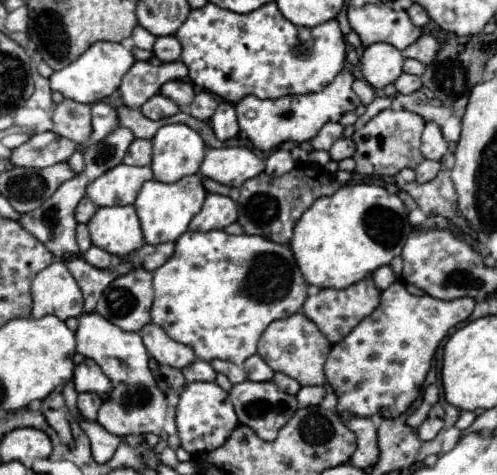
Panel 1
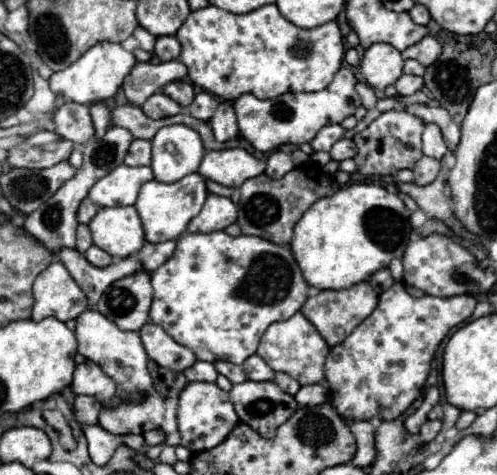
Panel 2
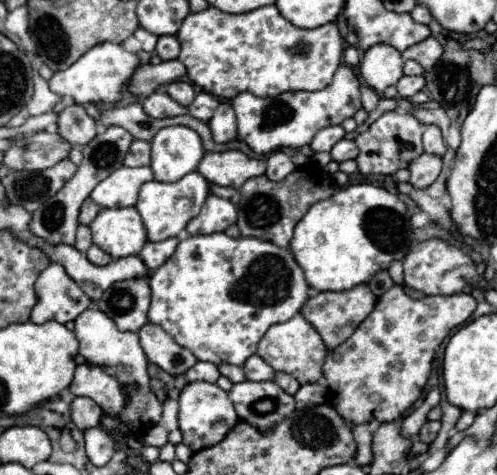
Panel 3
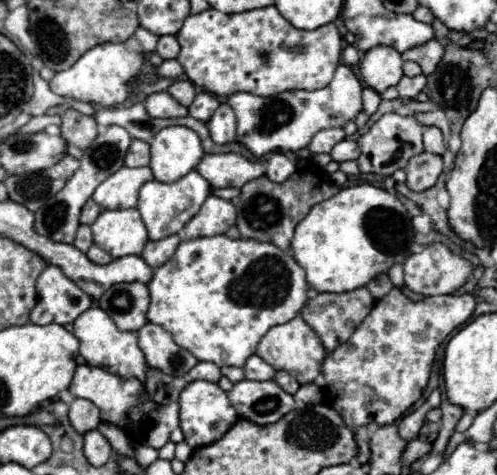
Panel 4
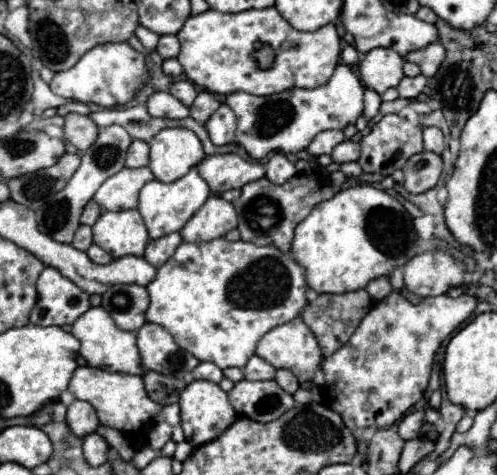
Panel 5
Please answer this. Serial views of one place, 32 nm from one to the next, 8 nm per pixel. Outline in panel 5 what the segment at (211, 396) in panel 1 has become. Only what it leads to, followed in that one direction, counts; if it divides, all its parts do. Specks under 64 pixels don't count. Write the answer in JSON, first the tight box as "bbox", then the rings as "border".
{"bbox":[180,380,236,448],"border":[[[194,380],[180,394],[180,418],[186,442],[198,448],[206,442],[216,440],[236,420],[236,410],[230,406],[226,392],[218,384],[208,380]]]}

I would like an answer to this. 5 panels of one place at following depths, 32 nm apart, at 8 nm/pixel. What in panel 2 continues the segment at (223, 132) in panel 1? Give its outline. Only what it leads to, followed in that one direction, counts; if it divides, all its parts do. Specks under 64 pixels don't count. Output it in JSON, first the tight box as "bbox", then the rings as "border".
{"bbox":[210,102,238,142],"border":[[[220,102],[214,116],[210,118],[210,126],[212,126],[218,142],[226,142],[238,134],[236,114],[234,114],[234,108],[230,102]]]}

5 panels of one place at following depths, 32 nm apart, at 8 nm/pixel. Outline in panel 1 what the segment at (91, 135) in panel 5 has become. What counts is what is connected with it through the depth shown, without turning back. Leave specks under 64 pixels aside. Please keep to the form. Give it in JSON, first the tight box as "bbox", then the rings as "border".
{"bbox":[52,98,92,146],"border":[[[64,98],[60,104],[54,106],[52,122],[54,122],[52,132],[56,132],[58,136],[64,136],[64,138],[70,138],[72,142],[76,142],[80,146],[86,144],[92,134],[88,104],[80,104],[80,102]]]}

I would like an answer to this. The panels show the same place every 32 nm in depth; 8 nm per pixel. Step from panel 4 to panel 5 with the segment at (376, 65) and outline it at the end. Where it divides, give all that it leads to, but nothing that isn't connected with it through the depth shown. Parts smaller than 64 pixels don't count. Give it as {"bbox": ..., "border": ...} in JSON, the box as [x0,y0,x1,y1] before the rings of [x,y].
{"bbox":[360,48,404,94],"border":[[[374,48],[360,62],[360,76],[366,88],[384,94],[388,88],[398,86],[398,82],[404,78],[402,66],[404,60],[396,50]]]}

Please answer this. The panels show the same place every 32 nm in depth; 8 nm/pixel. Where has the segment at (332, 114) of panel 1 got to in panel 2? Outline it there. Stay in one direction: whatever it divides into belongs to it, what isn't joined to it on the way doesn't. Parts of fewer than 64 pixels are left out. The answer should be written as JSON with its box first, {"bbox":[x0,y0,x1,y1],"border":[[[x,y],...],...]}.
{"bbox":[234,66,360,152],"border":[[[344,66],[334,76],[332,84],[320,92],[284,94],[274,100],[260,100],[252,94],[244,94],[234,102],[240,134],[258,152],[272,152],[282,144],[300,146],[304,142],[310,142],[312,136],[316,136],[316,132],[324,128],[324,124],[338,124],[346,116],[352,116],[356,112],[356,108],[360,106],[360,96],[356,94],[354,86],[356,86],[356,78],[352,70]]]}

